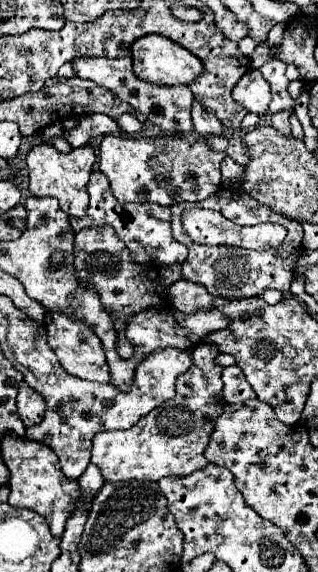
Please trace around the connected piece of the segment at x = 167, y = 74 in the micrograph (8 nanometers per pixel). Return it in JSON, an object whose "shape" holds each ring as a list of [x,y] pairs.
{"shape":[[[143,36],[139,40],[135,40],[135,44],[131,46],[133,52],[133,72],[139,80],[157,84],[157,86],[189,86],[193,84],[197,78],[203,76],[205,68],[203,62],[193,56],[189,50],[185,50],[183,46],[179,46],[177,42],[165,38],[165,36]]]}

